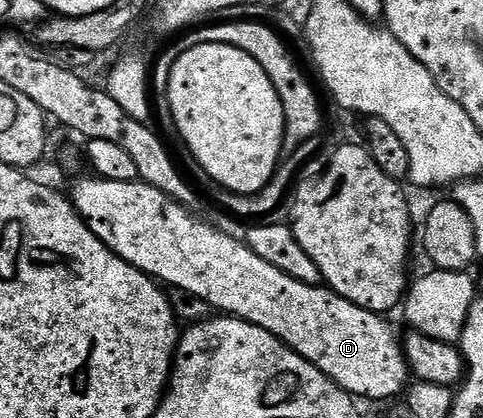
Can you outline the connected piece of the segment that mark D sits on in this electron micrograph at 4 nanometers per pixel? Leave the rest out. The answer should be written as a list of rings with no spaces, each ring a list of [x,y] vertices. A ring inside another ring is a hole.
[[[90,178],[77,180],[75,188],[70,188],[69,198],[87,228],[126,263],[144,271],[168,288],[176,287],[177,290],[216,307],[219,310],[216,312],[224,316],[243,319],[265,329],[292,351],[296,351],[302,359],[309,361],[318,371],[325,373],[325,377],[329,377],[352,397],[360,400],[391,399],[394,395],[402,396],[406,392],[409,386],[409,368],[407,358],[403,355],[403,344],[400,336],[395,336],[394,329],[383,320],[386,318],[382,314],[353,305],[326,285],[314,287],[293,281],[293,277],[281,273],[281,269],[273,269],[269,261],[261,261],[261,257],[257,257],[257,253],[253,253],[253,249],[249,249],[242,238],[234,239],[233,236],[202,223],[187,208],[174,203],[168,195],[161,193],[156,187],[150,187],[148,183]]]

